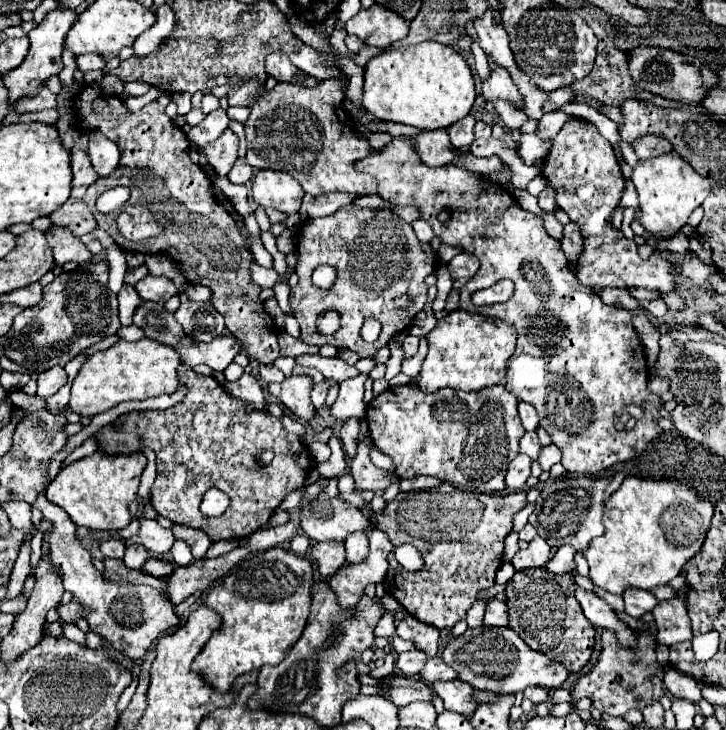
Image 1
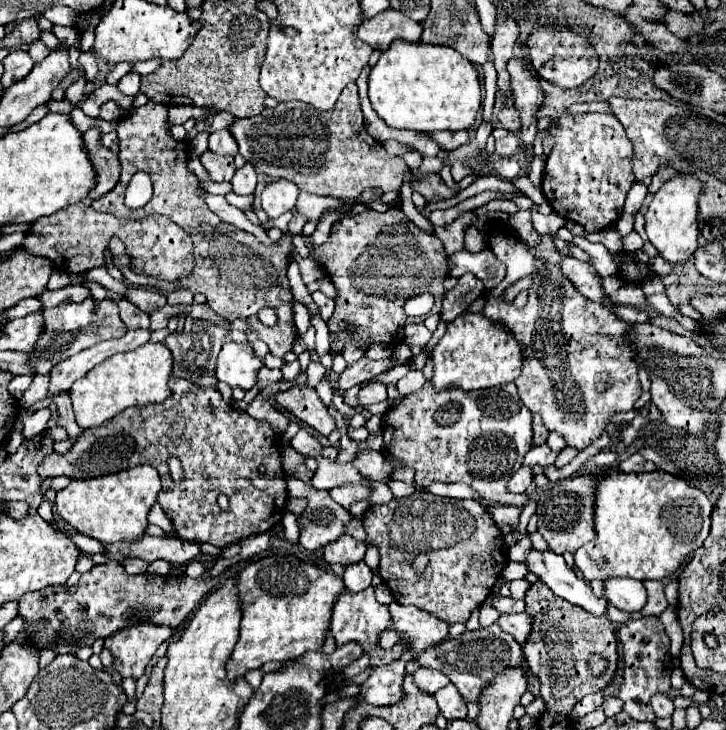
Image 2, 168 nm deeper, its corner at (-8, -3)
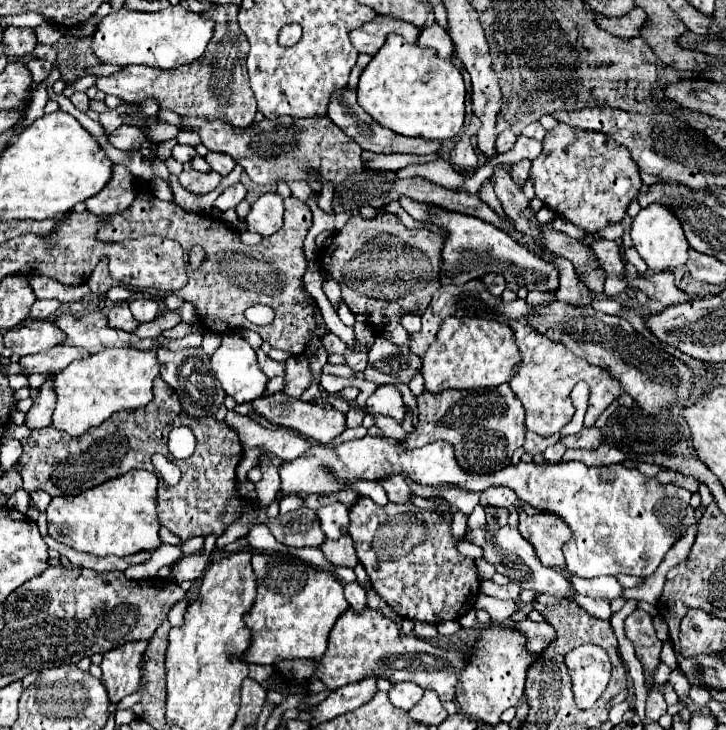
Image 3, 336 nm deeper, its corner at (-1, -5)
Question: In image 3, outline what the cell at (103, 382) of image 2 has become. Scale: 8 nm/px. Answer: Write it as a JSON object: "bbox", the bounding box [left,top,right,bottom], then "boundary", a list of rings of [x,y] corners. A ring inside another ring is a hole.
{"bbox":[53,348,159,436],"boundary":[[[109,348],[93,354],[87,360],[75,360],[53,378],[57,406],[53,412],[53,428],[81,436],[89,428],[103,424],[119,410],[135,410],[151,402],[153,380],[159,374],[155,352],[135,348]]]}

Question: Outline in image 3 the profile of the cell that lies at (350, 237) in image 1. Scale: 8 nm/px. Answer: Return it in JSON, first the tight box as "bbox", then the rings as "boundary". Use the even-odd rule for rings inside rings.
{"bbox":[321,214,443,332],"boundary":[[[355,214],[349,222],[335,234],[335,240],[329,248],[321,250],[321,266],[323,270],[331,272],[331,276],[341,286],[341,296],[353,314],[371,312],[369,326],[375,332],[381,332],[383,326],[391,320],[397,320],[401,310],[413,310],[413,306],[421,306],[421,312],[429,304],[429,298],[435,294],[439,284],[439,260],[441,260],[441,246],[443,236],[427,230],[427,228],[405,228],[401,220],[393,214],[383,214],[373,220],[365,220],[363,216]]]}

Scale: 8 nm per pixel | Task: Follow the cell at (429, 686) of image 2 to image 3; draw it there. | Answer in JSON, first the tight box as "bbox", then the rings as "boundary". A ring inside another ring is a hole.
{"bbox":[387,682,423,710],"boundary":[[[399,682],[399,684],[393,684],[393,688],[387,694],[389,694],[389,702],[395,708],[409,710],[421,700],[423,690],[419,686],[413,686],[411,682]]]}

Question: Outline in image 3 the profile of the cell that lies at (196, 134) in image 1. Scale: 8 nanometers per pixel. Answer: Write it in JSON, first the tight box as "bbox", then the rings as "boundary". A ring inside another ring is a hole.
{"bbox":[205,152,235,176],"boundary":[[[209,152],[205,160],[207,160],[207,162],[211,164],[211,168],[213,168],[217,174],[221,174],[221,176],[227,176],[227,174],[235,168],[235,162],[233,162],[227,154],[213,154],[213,152]]]}

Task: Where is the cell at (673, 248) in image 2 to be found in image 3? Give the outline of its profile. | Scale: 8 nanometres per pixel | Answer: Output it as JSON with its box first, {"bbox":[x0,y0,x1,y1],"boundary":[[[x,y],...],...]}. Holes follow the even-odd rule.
{"bbox":[631,204,689,272],"boundary":[[[651,204],[637,214],[631,226],[631,238],[633,238],[633,248],[639,252],[639,256],[643,258],[643,262],[651,272],[673,270],[677,266],[683,266],[689,258],[689,244],[685,240],[681,224],[671,212],[671,208],[663,204]]]}

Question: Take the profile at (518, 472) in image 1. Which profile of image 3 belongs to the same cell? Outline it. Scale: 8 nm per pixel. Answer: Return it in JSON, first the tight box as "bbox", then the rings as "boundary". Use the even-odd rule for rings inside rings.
{"bbox":[479,486,517,508],"boundary":[[[499,486],[499,488],[489,488],[489,490],[481,492],[481,500],[479,500],[479,504],[481,504],[483,508],[487,508],[487,506],[511,508],[511,506],[515,506],[515,502],[517,502],[517,496],[515,496],[509,488],[503,488],[503,486]]]}

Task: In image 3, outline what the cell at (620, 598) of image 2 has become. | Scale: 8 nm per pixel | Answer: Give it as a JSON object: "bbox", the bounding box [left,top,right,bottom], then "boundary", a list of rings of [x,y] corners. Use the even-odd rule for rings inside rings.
{"bbox":[569,576,623,598],"boundary":[[[569,576],[575,592],[585,594],[589,598],[619,598],[623,588],[613,576],[597,576],[597,578],[579,578],[579,576]]]}

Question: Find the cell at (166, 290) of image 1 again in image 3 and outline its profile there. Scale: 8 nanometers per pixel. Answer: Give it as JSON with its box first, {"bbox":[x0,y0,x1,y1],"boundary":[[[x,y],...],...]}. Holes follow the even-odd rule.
{"bbox":[129,298,159,324],"boundary":[[[137,298],[137,300],[133,300],[133,302],[129,304],[129,308],[131,308],[131,312],[133,312],[133,316],[135,316],[135,320],[137,320],[139,324],[151,322],[151,320],[159,314],[159,306],[157,306],[157,302],[151,300],[151,298]]]}

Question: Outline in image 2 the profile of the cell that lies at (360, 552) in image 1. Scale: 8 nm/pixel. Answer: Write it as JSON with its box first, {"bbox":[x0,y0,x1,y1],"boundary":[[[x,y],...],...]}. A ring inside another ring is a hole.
{"bbox":[342,560,372,592],"boundary":[[[360,560],[356,564],[348,564],[344,568],[342,578],[344,578],[344,584],[346,584],[348,590],[360,592],[360,590],[364,590],[364,588],[370,586],[370,582],[372,582],[372,570],[370,570],[370,566],[364,560]]]}

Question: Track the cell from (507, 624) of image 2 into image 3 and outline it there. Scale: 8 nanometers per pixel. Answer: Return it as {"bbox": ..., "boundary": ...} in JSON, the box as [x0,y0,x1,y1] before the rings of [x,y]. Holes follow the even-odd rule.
{"bbox":[517,618,555,654],"boundary":[[[529,618],[517,622],[517,630],[521,630],[529,642],[529,650],[541,654],[555,640],[555,628],[547,622],[531,622]]]}

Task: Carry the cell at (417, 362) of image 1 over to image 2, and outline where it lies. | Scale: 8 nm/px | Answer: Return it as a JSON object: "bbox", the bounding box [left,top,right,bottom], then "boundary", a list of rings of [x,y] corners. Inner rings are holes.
{"bbox":[361,364,410,387],"boundary":[[[402,364],[402,366],[394,366],[394,368],[392,368],[392,370],[390,370],[390,372],[387,372],[387,373],[384,373],[384,374],[382,374],[380,376],[377,376],[377,377],[375,377],[374,379],[372,379],[369,382],[362,383],[361,387],[365,386],[366,384],[369,384],[370,382],[380,382],[380,383],[382,383],[384,385],[396,384],[396,382],[398,382],[398,380],[400,380],[400,378],[404,378],[404,376],[406,376],[406,374],[408,374],[408,372],[410,372],[410,366],[408,366],[408,364]]]}

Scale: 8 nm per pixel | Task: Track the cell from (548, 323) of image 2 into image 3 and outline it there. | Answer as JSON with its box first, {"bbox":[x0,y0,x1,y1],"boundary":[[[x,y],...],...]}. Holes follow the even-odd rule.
{"bbox":[509,318,623,436],"boundary":[[[525,318],[517,322],[509,322],[509,326],[515,332],[515,340],[523,356],[521,368],[509,380],[509,386],[525,406],[527,430],[541,434],[541,436],[551,436],[551,434],[557,434],[565,424],[569,424],[575,414],[569,394],[573,386],[581,380],[589,384],[589,410],[585,414],[585,428],[591,428],[595,420],[607,410],[607,406],[623,392],[621,386],[613,382],[613,378],[609,378],[603,370],[589,366],[583,358],[577,358],[573,352],[561,346],[561,342],[549,342],[549,338],[545,338],[543,334],[529,330],[529,326],[525,326]]]}

